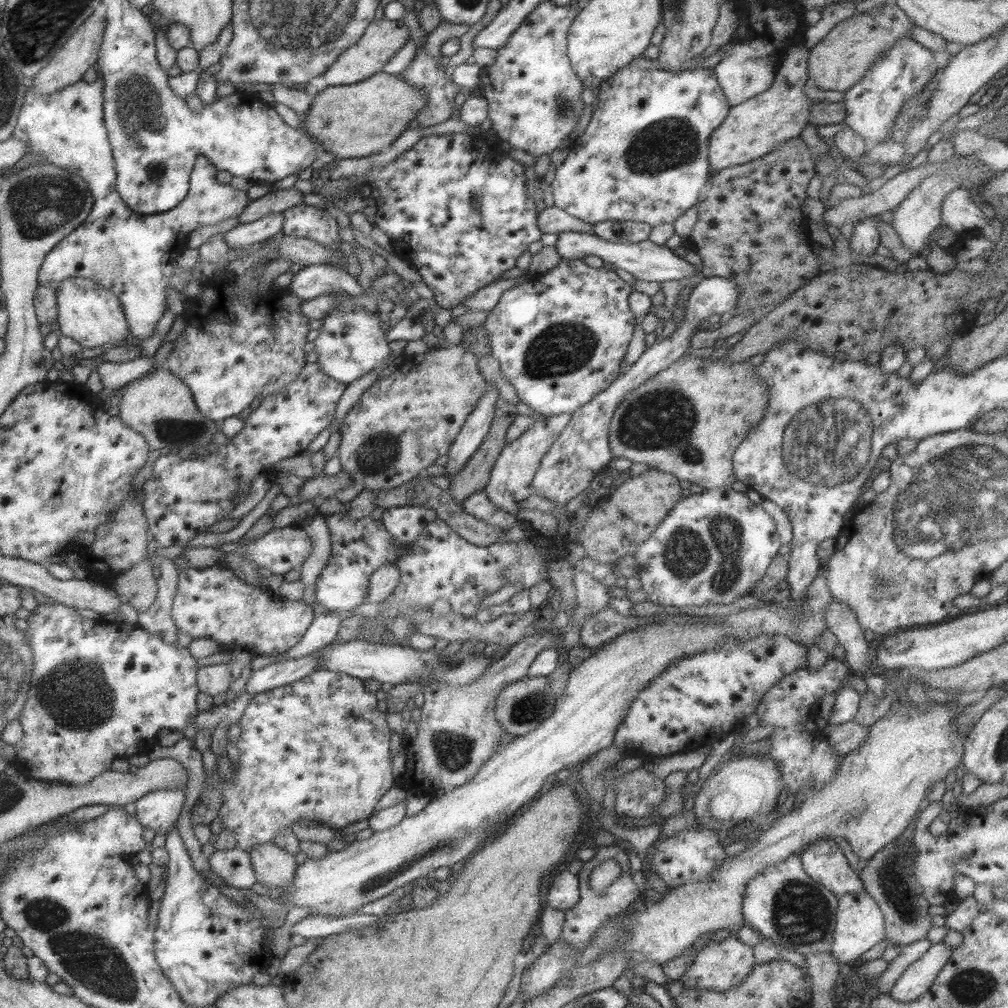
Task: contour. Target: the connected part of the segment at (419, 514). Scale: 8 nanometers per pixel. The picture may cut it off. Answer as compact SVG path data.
M393 506L384 509L380 520L385 532L391 536L393 544L401 551L419 536L425 524L429 524L435 518L435 509L425 506Z

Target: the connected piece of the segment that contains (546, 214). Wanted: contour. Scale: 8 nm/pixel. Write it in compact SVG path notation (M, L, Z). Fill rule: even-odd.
M555 205L543 208L537 216L536 224L542 234L561 232L594 234L589 223L570 216Z

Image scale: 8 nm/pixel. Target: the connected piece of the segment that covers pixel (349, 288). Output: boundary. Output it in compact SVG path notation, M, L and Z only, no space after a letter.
M331 263L310 264L295 273L287 289L302 301L321 296L331 290L347 292L357 297L365 293L358 283L358 278L347 273L345 267L337 267Z

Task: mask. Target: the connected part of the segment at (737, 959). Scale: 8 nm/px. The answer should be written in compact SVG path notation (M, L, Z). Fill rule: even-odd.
M729 936L720 941L710 940L707 944L694 951L693 962L678 979L685 988L725 991L741 983L747 977L753 965L755 965L753 947L743 944L734 936Z

